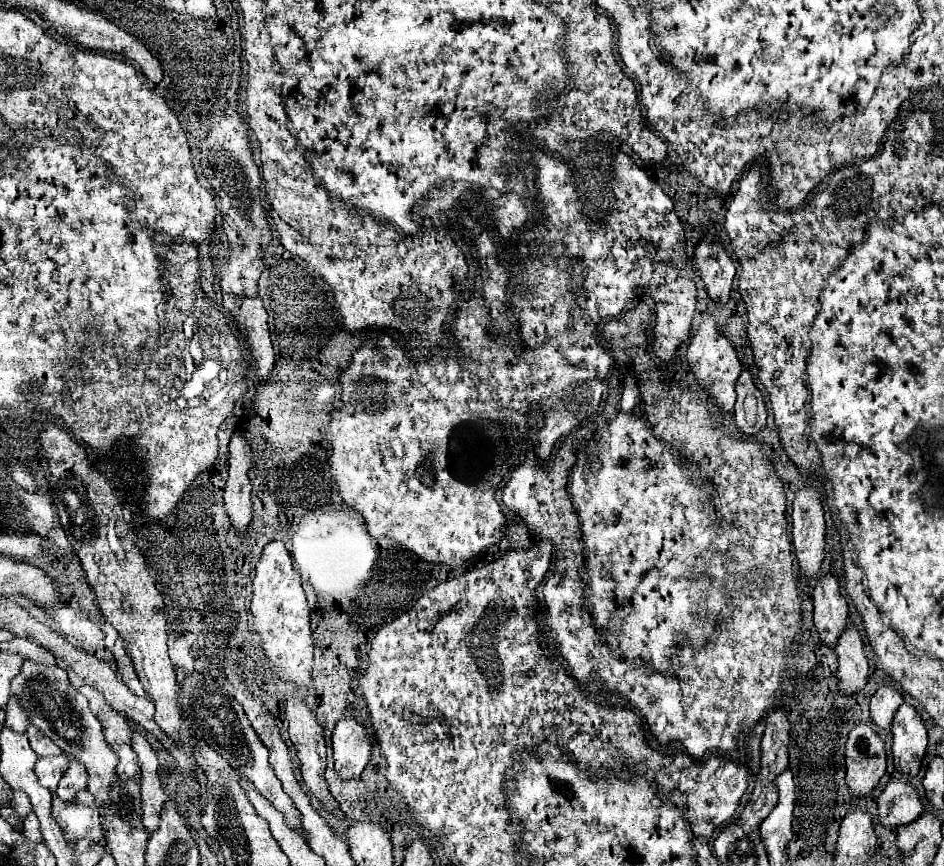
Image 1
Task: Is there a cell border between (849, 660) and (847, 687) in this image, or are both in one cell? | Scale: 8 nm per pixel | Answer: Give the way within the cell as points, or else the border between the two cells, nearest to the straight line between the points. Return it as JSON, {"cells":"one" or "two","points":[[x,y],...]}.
{"cells":"one","points":[[850,674]]}

